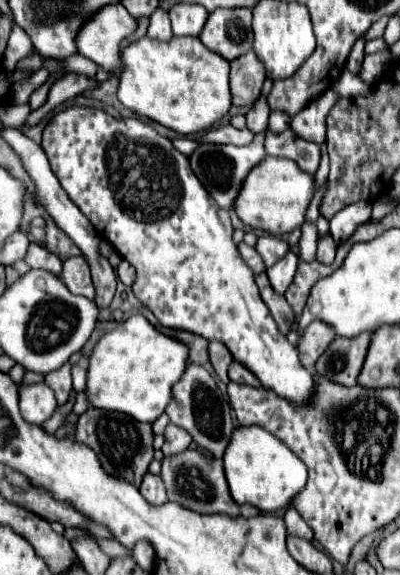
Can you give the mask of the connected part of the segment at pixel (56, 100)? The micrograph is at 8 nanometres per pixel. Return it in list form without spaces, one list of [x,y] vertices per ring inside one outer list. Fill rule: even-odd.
[[[68,74],[68,76],[60,78],[58,82],[52,84],[50,94],[48,94],[48,100],[46,100],[38,110],[34,110],[34,112],[28,116],[26,124],[36,124],[36,122],[40,122],[54,106],[58,106],[58,104],[62,104],[64,100],[74,98],[74,96],[78,96],[78,94],[94,88],[94,86],[96,86],[96,80],[86,78],[86,76],[82,76],[82,74]]]

